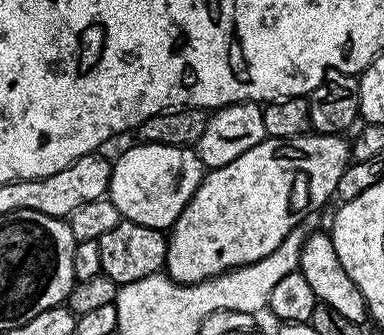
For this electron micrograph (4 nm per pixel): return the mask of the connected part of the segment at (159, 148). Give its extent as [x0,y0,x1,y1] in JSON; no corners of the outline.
[107,142,205,230]

